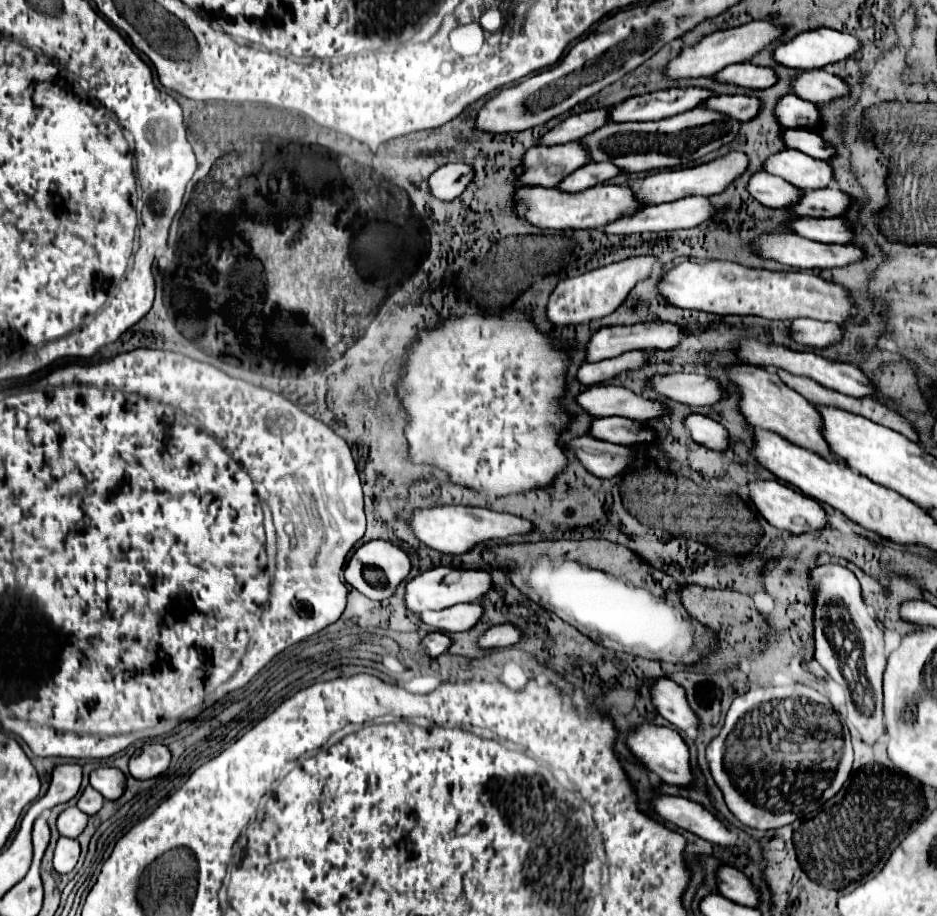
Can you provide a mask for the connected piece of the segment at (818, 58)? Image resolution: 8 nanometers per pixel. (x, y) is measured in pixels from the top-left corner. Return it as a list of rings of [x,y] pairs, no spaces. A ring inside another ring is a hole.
[[[833,29],[807,31],[797,35],[793,41],[775,47],[775,61],[785,67],[797,69],[823,69],[829,63],[841,63],[853,57],[861,49],[861,41],[849,33]]]

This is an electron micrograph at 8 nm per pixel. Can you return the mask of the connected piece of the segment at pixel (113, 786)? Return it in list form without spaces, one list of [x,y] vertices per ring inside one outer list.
[[[95,769],[91,771],[91,787],[95,787],[105,799],[119,799],[125,791],[125,775],[121,769]]]

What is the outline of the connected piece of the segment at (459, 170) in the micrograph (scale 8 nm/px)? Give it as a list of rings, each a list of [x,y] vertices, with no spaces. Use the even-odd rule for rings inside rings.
[[[467,163],[443,165],[429,179],[431,193],[437,199],[451,201],[451,199],[455,199],[455,197],[459,197],[463,193],[463,189],[469,185],[473,175],[475,175],[473,167],[467,165]]]

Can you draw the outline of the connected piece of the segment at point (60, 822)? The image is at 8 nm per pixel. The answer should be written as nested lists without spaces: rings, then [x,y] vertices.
[[[67,807],[57,819],[57,829],[63,837],[73,837],[75,839],[87,827],[87,819],[89,817],[83,811],[79,811],[77,807]]]

